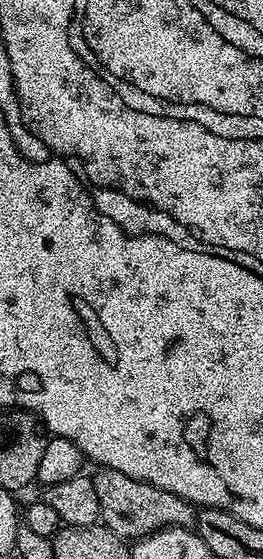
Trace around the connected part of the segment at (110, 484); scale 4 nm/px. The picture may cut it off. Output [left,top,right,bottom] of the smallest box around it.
[92,468,197,542]

